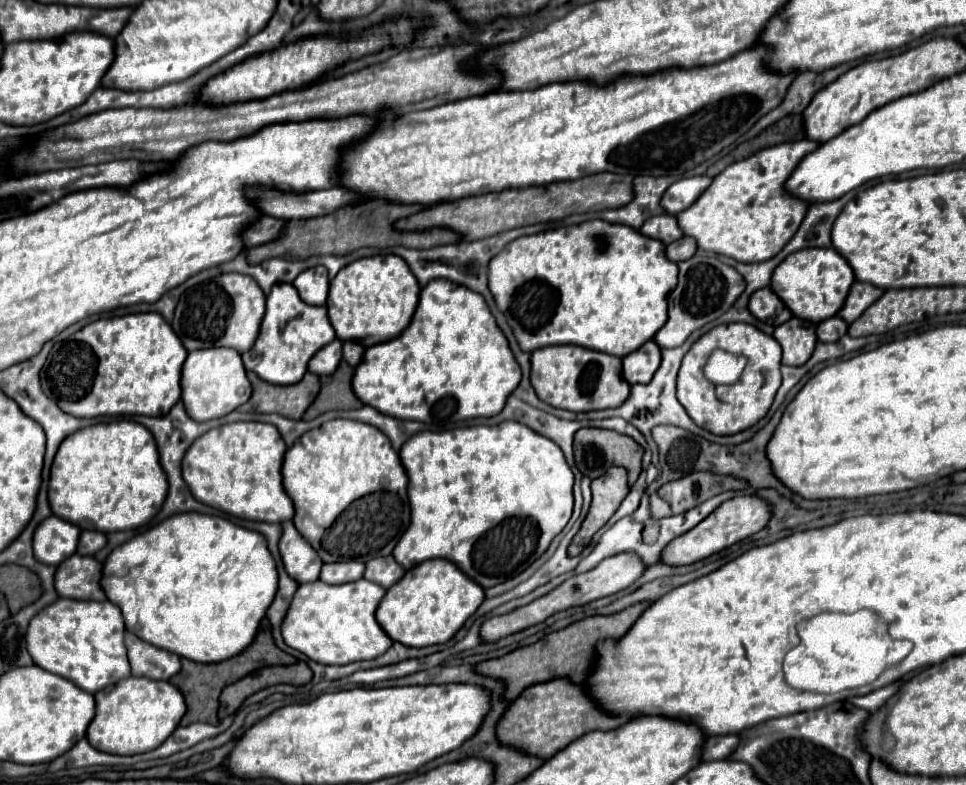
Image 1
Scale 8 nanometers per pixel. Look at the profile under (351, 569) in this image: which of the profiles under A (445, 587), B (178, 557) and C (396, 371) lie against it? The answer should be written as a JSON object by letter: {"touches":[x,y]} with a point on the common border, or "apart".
{"A":"apart","B":"apart","C":"apart"}

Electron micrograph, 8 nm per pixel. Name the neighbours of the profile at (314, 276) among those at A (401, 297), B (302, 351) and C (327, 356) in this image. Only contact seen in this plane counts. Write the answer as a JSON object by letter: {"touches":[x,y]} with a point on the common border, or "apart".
{"A":{"touches":[327,293]},"B":{"touches":[304,300]},"C":"apart"}

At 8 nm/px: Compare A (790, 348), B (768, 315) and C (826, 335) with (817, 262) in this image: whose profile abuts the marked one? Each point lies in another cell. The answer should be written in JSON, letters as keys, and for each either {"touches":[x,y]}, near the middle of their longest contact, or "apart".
{"A":{"touches":[804,319]},"B":{"touches":[781,300]},"C":{"touches":[827,318]}}

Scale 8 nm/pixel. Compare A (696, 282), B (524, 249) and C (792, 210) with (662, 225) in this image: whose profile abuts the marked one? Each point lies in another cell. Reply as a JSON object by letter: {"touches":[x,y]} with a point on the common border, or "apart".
{"A":"apart","B":{"touches":[653,238]},"C":{"touches":[679,225]}}

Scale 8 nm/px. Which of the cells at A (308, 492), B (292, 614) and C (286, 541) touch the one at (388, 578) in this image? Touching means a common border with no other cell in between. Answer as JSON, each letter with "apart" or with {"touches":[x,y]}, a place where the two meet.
{"A":{"touches":[378,556]},"B":{"touches":[374,583]},"C":"apart"}

